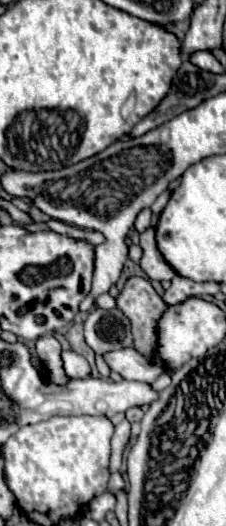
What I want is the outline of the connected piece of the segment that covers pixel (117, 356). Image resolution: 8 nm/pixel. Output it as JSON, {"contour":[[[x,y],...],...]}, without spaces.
{"contour":[[[134,349],[110,351],[104,355],[104,359],[112,371],[120,373],[122,379],[130,379],[130,381],[154,383],[162,373],[166,373],[166,369],[162,365],[152,363],[144,355],[138,355],[138,351],[134,351]]]}

